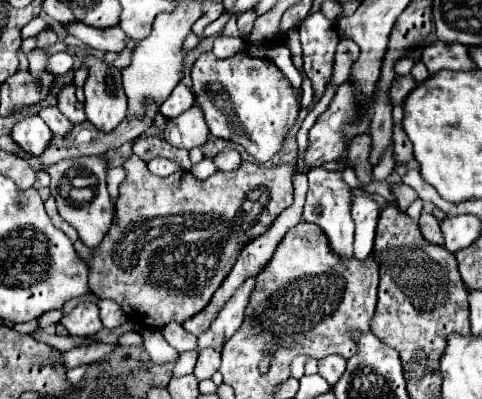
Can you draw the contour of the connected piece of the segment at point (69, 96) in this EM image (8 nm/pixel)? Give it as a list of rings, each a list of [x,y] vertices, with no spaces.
[[[65,84],[65,86],[59,90],[59,94],[57,94],[57,108],[59,108],[73,124],[85,120],[83,104],[75,98],[75,86],[73,86],[73,84]]]

